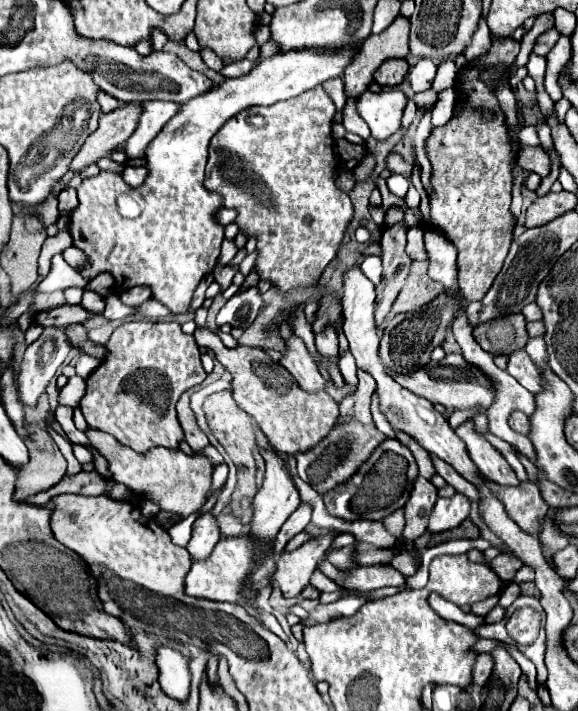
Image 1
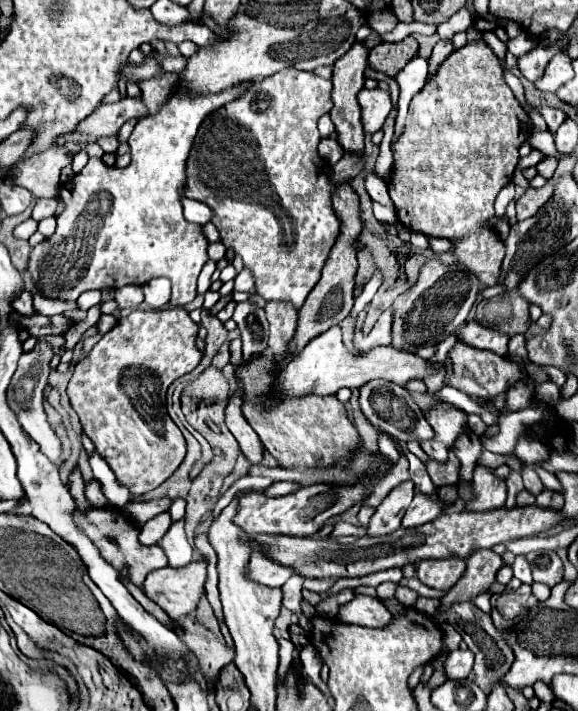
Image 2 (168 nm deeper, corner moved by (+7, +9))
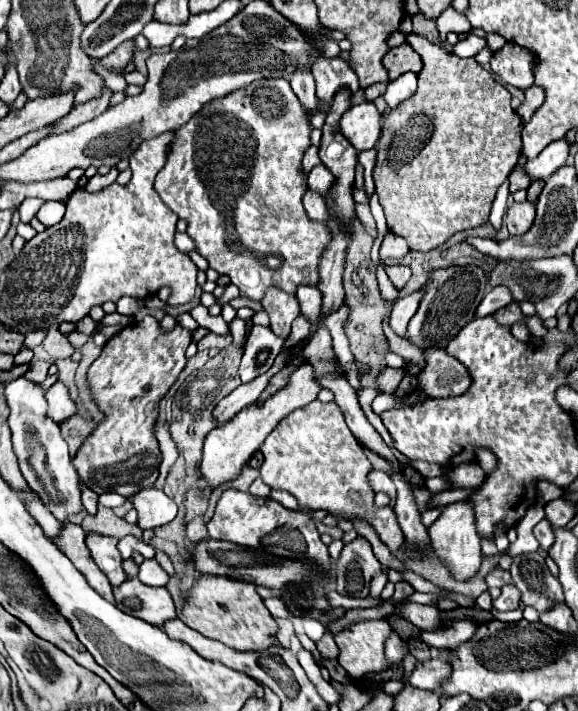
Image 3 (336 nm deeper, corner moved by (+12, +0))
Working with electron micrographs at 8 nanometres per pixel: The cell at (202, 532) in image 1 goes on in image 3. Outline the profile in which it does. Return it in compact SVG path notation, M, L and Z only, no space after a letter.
M152 558L152 560L144 560L140 564L140 572L138 572L138 580L144 582L144 584L150 584L154 588L158 586L164 586L168 582L168 574L158 566L158 562Z

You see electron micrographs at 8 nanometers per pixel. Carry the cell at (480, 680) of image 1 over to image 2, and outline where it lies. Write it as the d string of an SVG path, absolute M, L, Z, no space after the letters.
M467 649L467 651L453 651L449 653L447 661L445 661L445 673L447 673L447 679L467 679L469 673L471 673L471 667L473 667L473 653Z

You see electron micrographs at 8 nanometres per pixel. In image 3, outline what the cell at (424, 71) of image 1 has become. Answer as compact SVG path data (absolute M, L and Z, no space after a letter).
M408 72L408 74L402 74L388 84L384 100L390 108L396 108L402 100L410 98L414 92L416 92L416 74Z

